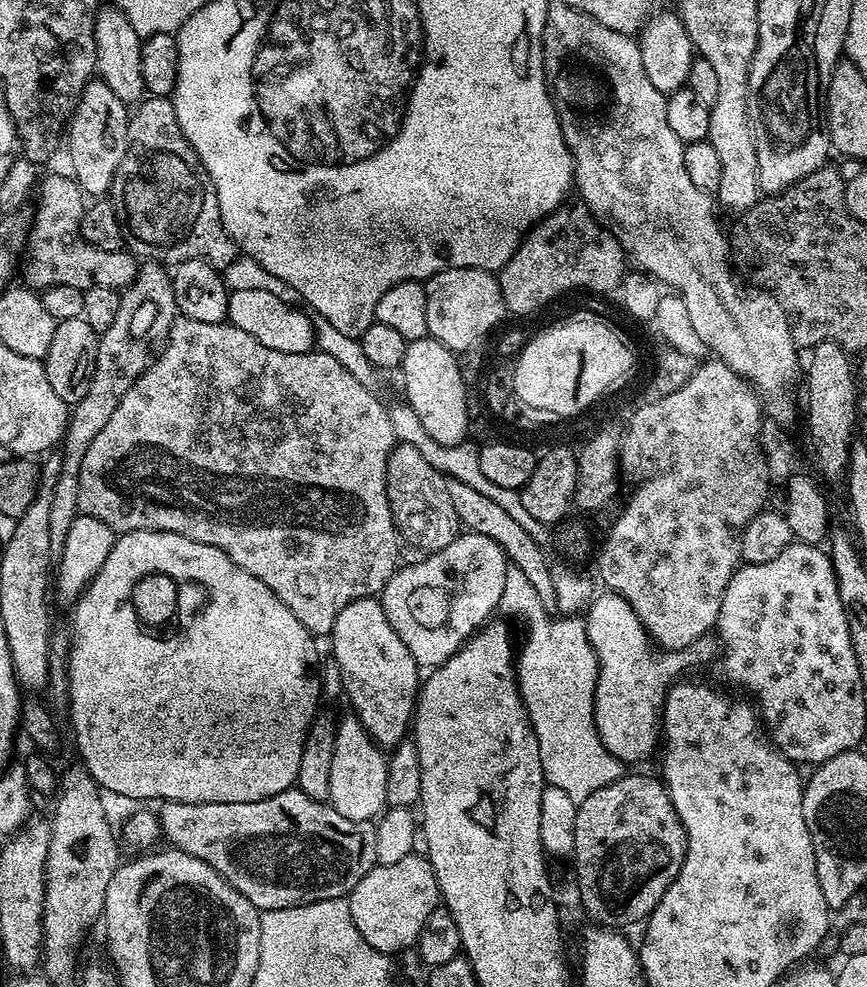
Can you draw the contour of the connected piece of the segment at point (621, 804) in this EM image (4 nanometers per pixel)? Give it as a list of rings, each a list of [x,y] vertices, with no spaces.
[[[621,775],[620,779],[615,780],[610,786],[602,786],[602,790],[594,790],[590,798],[579,801],[576,809],[576,821],[574,822],[574,846],[572,856],[576,860],[576,880],[580,883],[580,900],[584,903],[584,912],[592,919],[591,923],[596,926],[603,926],[613,930],[627,929],[627,924],[636,924],[651,916],[656,904],[666,894],[666,890],[674,882],[678,870],[684,861],[684,855],[688,849],[688,835],[684,832],[682,822],[674,810],[674,806],[668,797],[668,789],[664,787],[659,779],[651,780],[648,776],[628,776]]]

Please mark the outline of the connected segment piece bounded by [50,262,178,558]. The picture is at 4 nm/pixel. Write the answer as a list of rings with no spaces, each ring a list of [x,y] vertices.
[[[143,263],[131,284],[123,289],[114,322],[99,337],[96,369],[90,382],[89,393],[73,407],[68,429],[60,444],[62,472],[50,508],[50,550],[53,557],[60,556],[66,533],[79,513],[77,491],[80,488],[82,460],[90,443],[106,426],[110,415],[117,409],[118,402],[122,402],[126,390],[130,390],[130,386],[141,373],[148,369],[152,358],[152,344],[167,335],[177,314],[169,273],[157,263]]]

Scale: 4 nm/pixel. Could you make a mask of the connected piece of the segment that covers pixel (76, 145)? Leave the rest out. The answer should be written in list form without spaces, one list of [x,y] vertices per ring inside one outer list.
[[[93,78],[80,92],[75,110],[66,130],[71,175],[82,192],[89,197],[103,197],[112,187],[113,176],[125,157],[128,138],[128,106],[106,86],[104,80]]]

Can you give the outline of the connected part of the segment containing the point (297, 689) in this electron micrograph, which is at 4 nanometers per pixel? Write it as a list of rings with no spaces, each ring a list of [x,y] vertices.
[[[125,532],[117,539],[114,547],[110,550],[110,558],[102,562],[102,570],[92,579],[91,584],[84,589],[80,599],[76,601],[72,612],[72,632],[70,631],[70,651],[68,653],[68,684],[70,715],[72,714],[72,728],[76,731],[76,748],[79,759],[88,767],[88,772],[100,785],[101,789],[117,792],[120,796],[129,796],[132,800],[156,800],[163,802],[165,800],[181,800],[191,804],[201,804],[202,802],[250,802],[251,800],[261,800],[267,796],[273,796],[279,792],[285,792],[287,788],[293,787],[297,783],[299,774],[299,762],[302,759],[302,750],[304,739],[308,734],[312,721],[318,715],[316,703],[320,700],[320,684],[316,681],[316,676],[312,673],[312,667],[316,664],[316,644],[311,632],[294,618],[294,614],[286,607],[254,574],[242,570],[232,561],[225,552],[218,550],[218,546],[206,546],[206,542],[194,542],[182,534],[170,534],[169,532]]]

